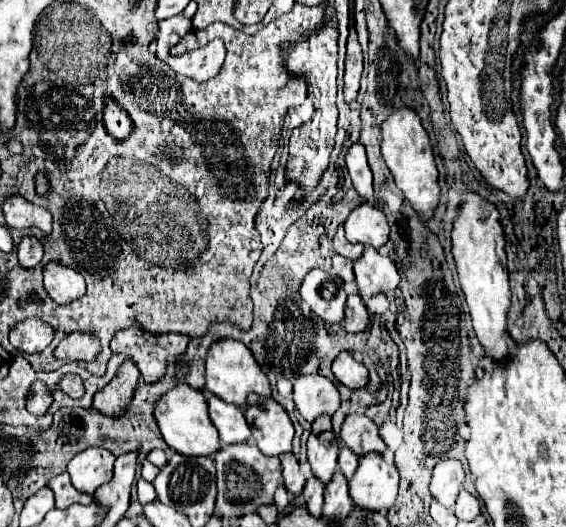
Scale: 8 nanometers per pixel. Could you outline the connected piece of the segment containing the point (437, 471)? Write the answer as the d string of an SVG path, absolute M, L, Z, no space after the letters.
M439 459L431 477L431 493L445 507L453 507L463 481L465 481L465 471L461 461Z

